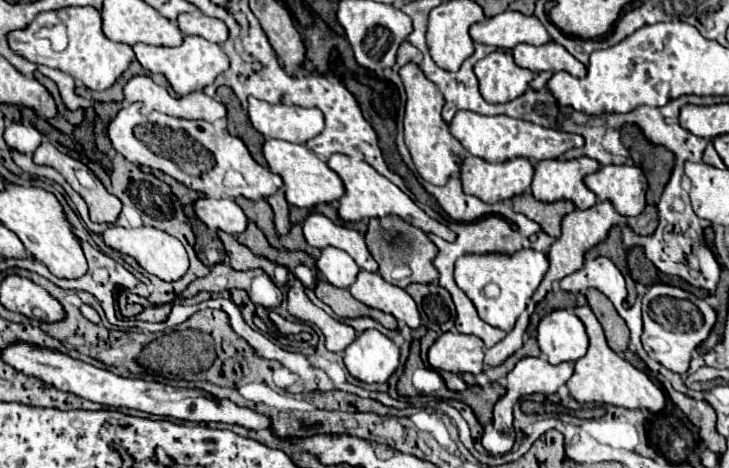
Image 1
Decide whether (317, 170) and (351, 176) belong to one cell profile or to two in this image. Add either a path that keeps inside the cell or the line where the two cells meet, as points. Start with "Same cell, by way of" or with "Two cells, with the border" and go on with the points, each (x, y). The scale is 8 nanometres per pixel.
Two cells, with the border (327, 162), (328, 167), (338, 174), (338, 177), (342, 179), (344, 184), (344, 195), (336, 203)

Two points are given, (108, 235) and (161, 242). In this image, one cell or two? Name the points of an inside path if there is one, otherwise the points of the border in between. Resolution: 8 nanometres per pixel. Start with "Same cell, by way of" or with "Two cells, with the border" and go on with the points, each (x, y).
Same cell, by way of (135, 242)

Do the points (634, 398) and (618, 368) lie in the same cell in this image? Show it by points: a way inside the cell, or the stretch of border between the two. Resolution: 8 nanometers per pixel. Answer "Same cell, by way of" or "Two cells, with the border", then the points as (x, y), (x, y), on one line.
Same cell, by way of (624, 384)

